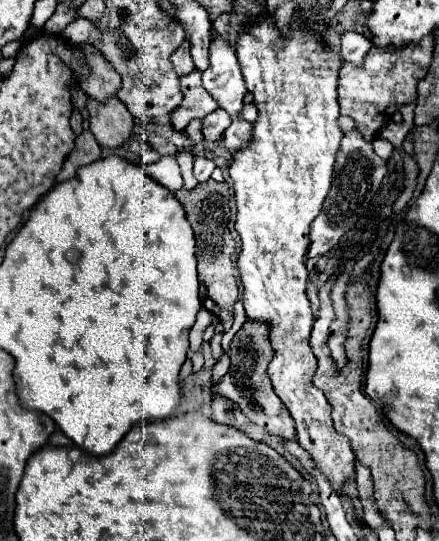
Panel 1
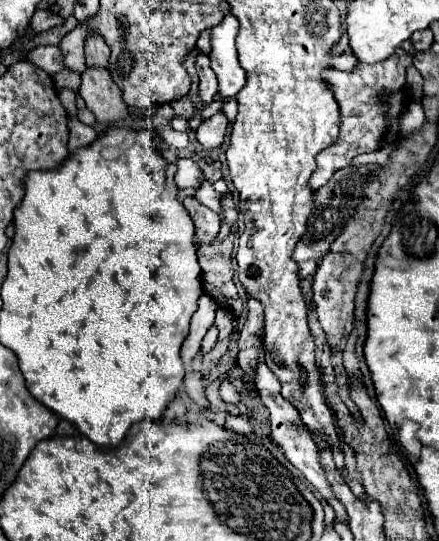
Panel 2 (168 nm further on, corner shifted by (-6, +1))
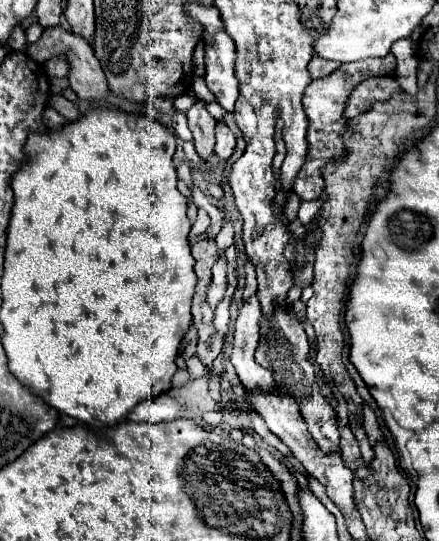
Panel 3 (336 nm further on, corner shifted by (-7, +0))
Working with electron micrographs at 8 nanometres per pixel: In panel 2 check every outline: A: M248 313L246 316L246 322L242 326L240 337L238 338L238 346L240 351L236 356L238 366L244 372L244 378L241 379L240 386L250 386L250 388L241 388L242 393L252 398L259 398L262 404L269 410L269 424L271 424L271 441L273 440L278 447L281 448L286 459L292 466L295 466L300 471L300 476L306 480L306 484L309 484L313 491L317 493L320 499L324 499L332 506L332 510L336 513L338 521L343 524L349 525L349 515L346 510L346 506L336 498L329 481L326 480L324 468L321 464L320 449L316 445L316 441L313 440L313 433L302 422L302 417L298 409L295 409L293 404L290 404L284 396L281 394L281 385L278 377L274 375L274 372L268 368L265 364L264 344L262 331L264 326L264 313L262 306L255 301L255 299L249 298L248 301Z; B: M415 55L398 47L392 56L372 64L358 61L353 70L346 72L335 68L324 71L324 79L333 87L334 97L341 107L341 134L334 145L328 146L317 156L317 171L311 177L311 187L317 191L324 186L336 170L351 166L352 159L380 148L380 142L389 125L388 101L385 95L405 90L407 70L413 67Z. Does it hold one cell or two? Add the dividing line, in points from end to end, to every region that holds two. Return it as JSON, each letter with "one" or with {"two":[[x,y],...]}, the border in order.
{"A":{"two":[[263,354],[258,357],[253,379],[254,387],[259,396]]},"B":"one"}

